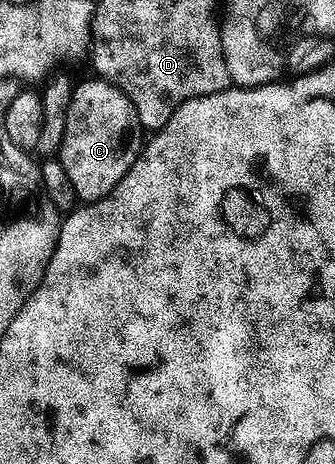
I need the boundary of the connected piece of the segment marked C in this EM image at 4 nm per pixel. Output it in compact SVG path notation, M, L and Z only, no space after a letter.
M78 80L74 84L73 98L67 107L67 127L63 127L63 143L55 154L81 203L107 196L119 179L127 175L143 144L141 120L131 99L107 80L92 80Z

